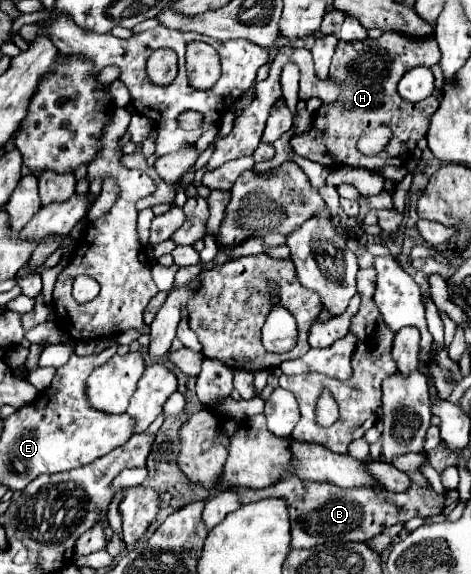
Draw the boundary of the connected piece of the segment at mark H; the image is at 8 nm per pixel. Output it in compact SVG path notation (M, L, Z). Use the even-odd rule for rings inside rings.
M384 32L380 38L372 40L356 40L356 42L338 42L332 64L330 64L330 82L340 86L342 94L330 102L322 104L314 116L312 128L300 136L290 140L292 150L312 162L318 162L326 168L336 168L336 162L346 166L360 166L372 172L382 170L386 164L402 166L406 158L410 158L408 142L418 142L426 136L430 126L430 116L438 110L438 100L422 100L422 102L406 102L400 98L396 86L400 78L416 68L416 66L432 66L440 58L438 44L434 38L428 40L414 40L400 32ZM362 126L376 128L376 126L390 126L392 140L384 152L378 156L362 156L356 150L356 142L362 134Z

